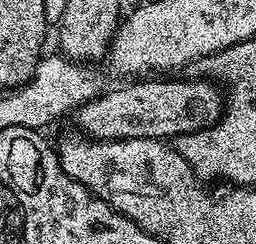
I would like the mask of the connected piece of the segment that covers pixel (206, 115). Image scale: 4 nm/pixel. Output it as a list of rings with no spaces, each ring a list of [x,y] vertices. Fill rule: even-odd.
[[[137,78],[126,83],[126,88],[102,91],[97,99],[76,109],[78,126],[86,137],[94,140],[165,140],[210,128],[220,120],[223,92],[218,85],[204,78],[169,79],[173,78]]]

